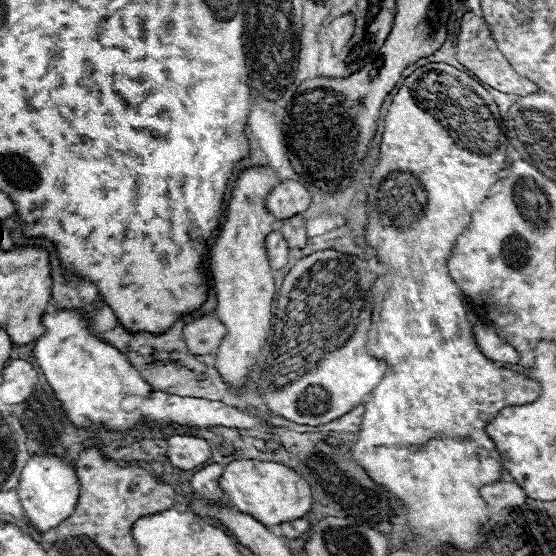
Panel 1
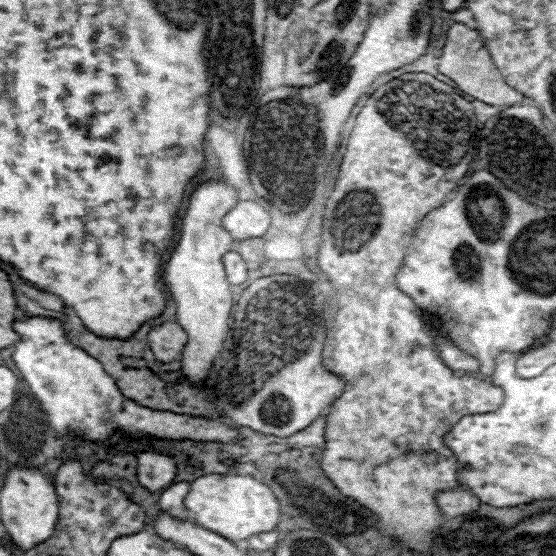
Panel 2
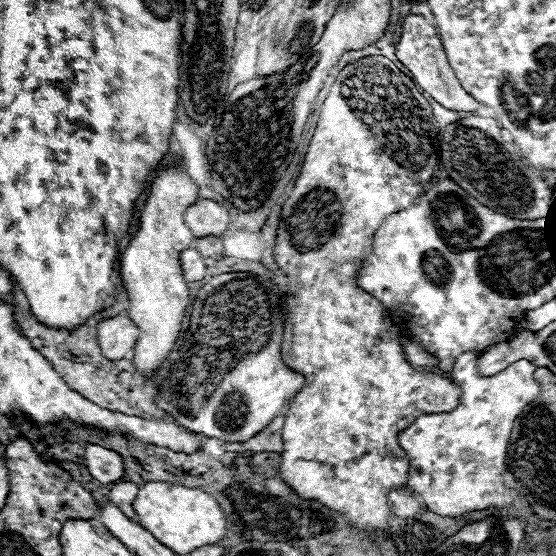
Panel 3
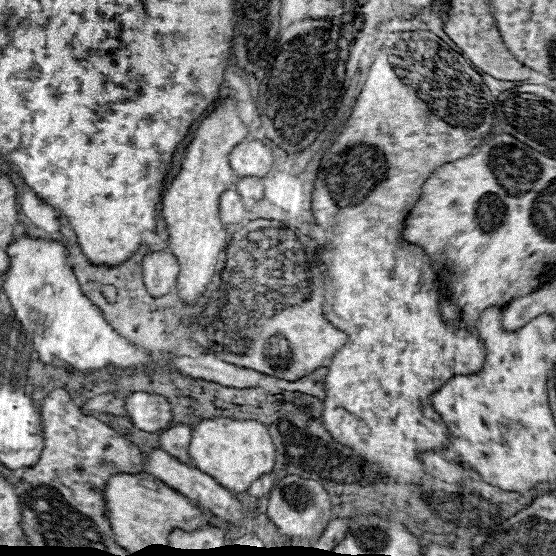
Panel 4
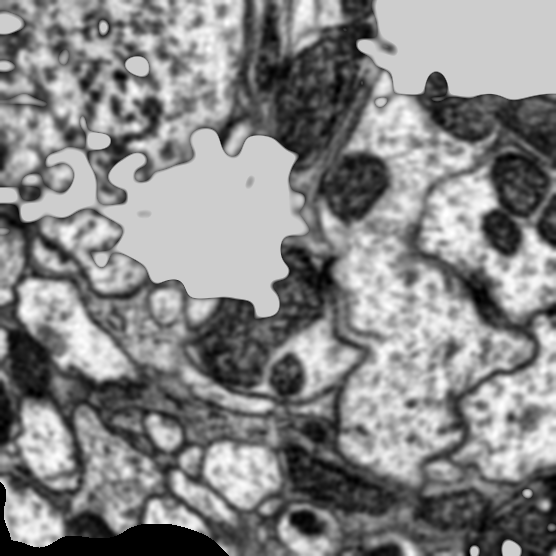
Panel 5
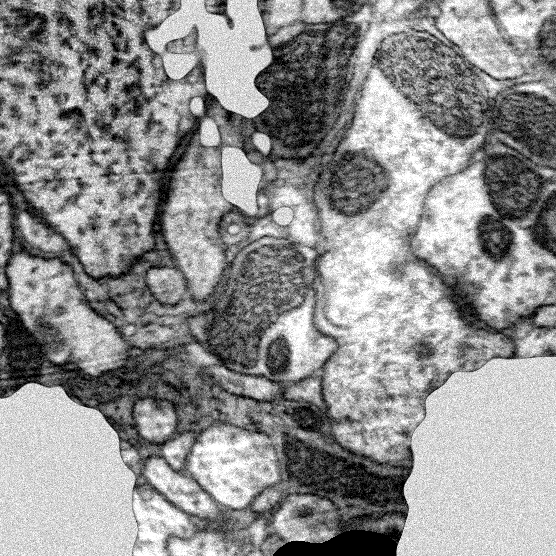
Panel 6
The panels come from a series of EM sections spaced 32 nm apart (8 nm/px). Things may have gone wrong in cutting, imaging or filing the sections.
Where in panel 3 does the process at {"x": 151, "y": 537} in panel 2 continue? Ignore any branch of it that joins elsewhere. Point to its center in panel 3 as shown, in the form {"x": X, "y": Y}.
{"x": 93, "y": 555}

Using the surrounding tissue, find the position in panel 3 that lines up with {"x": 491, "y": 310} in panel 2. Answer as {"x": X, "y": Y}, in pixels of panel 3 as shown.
{"x": 457, "y": 309}

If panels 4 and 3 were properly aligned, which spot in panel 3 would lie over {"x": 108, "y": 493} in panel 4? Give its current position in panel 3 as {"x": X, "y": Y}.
{"x": 65, "y": 536}

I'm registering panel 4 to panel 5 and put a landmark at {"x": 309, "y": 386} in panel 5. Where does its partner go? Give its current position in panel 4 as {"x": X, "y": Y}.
{"x": 299, "y": 362}

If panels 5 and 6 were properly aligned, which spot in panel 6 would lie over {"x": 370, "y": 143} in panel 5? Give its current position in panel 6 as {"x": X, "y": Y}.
{"x": 370, "y": 144}

